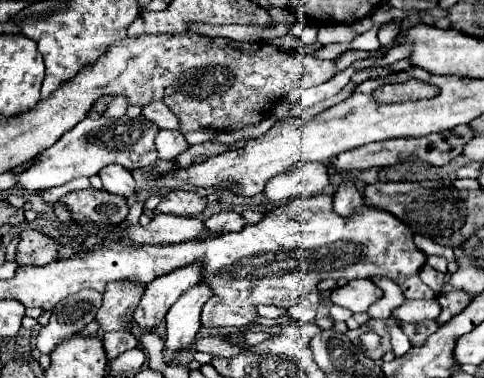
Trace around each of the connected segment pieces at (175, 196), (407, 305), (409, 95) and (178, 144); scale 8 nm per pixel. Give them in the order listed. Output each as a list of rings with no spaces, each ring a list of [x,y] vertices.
[[[194,190],[168,192],[160,204],[160,212],[176,216],[198,216],[206,208],[206,198]]]
[[[406,300],[398,310],[392,312],[402,322],[422,322],[422,320],[434,320],[440,314],[438,300]]]
[[[396,82],[396,84],[384,84],[374,90],[374,100],[378,104],[394,104],[394,102],[408,102],[408,100],[424,100],[434,98],[438,94],[438,86],[430,82]]]
[[[160,130],[158,132],[156,150],[162,160],[172,160],[178,154],[186,152],[188,148],[190,148],[190,144],[186,142],[186,138],[178,130]]]

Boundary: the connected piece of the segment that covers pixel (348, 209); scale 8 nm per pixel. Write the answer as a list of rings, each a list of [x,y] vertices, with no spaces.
[[[352,180],[342,182],[334,194],[334,210],[340,216],[352,214],[354,210],[358,210],[358,206],[362,206],[362,202],[364,202],[364,198]]]

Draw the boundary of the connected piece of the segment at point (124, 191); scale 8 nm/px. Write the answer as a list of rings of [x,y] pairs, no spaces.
[[[108,164],[108,166],[104,166],[104,168],[98,172],[98,176],[102,178],[104,190],[108,190],[108,192],[112,192],[112,194],[130,198],[130,196],[134,196],[134,192],[136,192],[134,178],[132,178],[130,170],[126,170],[124,166]]]

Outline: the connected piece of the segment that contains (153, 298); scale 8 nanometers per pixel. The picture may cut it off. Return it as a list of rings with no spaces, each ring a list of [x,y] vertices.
[[[188,264],[178,270],[168,272],[164,276],[154,278],[148,284],[148,288],[146,288],[136,312],[134,312],[134,322],[144,330],[154,330],[164,320],[170,306],[190,286],[198,284],[200,280],[202,280],[202,266],[200,264]]]

